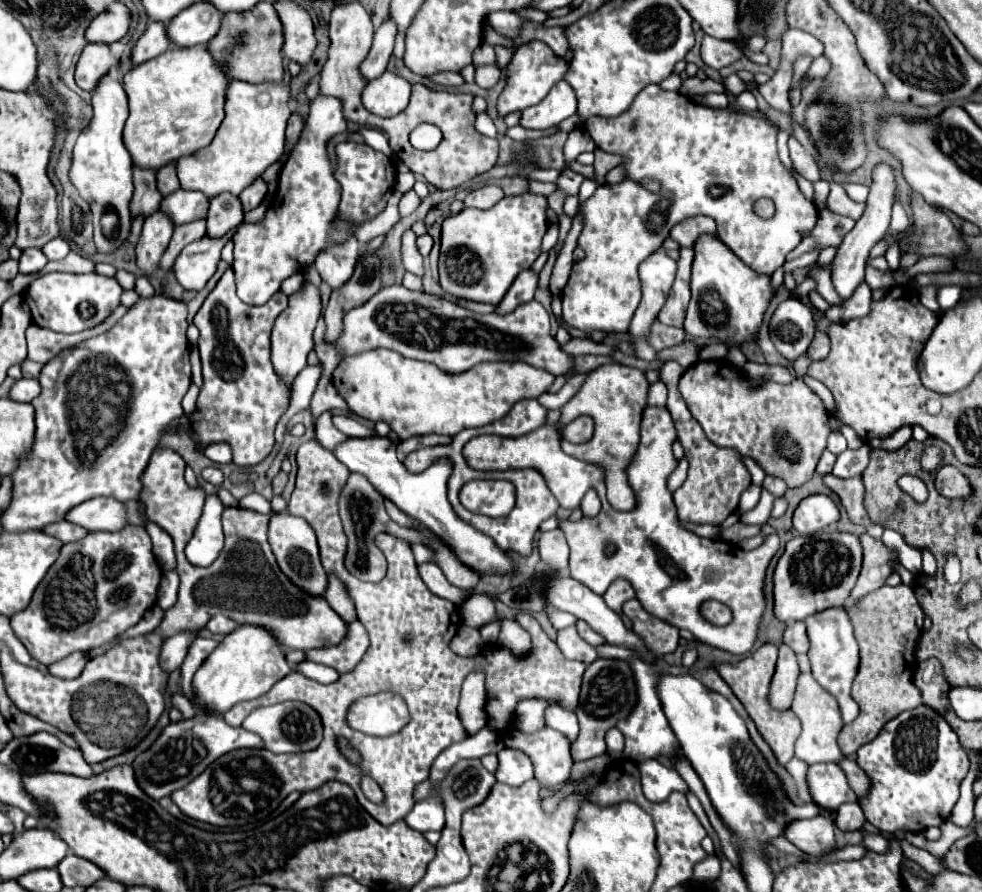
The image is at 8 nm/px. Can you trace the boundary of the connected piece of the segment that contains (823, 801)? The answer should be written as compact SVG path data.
M813 764L807 770L807 784L813 802L825 810L837 810L845 802L857 802L847 776L837 764Z

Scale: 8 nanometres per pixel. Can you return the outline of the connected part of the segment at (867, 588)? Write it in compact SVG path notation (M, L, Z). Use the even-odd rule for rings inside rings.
M861 534L859 542L863 546L863 566L861 566L857 584L851 592L851 598L861 598L861 596L863 598L853 600L851 606L845 606L845 612L855 628L855 638L857 638L857 644L861 650L859 674L851 688L853 700L859 704L861 712L859 712L857 720L843 726L843 730L839 732L837 742L839 742L839 748L843 750L843 754L847 754L847 756L853 756L859 746L871 742L891 718L895 718L903 710L909 710L909 708L913 710L921 704L921 694L913 686L915 660L907 662L907 658L915 658L913 650L921 636L921 630L923 630L921 618L925 620L925 614L923 614L921 606L917 604L915 594L909 586L905 586L905 584L883 586L885 578L893 572L893 568L887 562L889 550L885 550L883 542L871 538L869 534Z

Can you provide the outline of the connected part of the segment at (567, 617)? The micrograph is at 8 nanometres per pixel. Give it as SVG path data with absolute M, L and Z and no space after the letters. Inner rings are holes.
M549 610L549 620L551 620L551 624L553 624L557 630L577 624L577 618L575 618L575 616L571 616L571 614L567 614L567 612L559 612L559 610Z

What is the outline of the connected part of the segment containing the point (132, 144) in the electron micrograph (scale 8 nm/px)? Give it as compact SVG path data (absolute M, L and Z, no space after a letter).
M205 46L169 48L165 54L147 60L139 66L133 66L125 74L125 92L129 96L129 118L123 130L123 142L133 158L133 166L143 170L159 170L173 160L191 156L197 150L205 148L213 140L225 116L223 102L225 102L227 82L229 78L221 72L219 66L215 66Z

